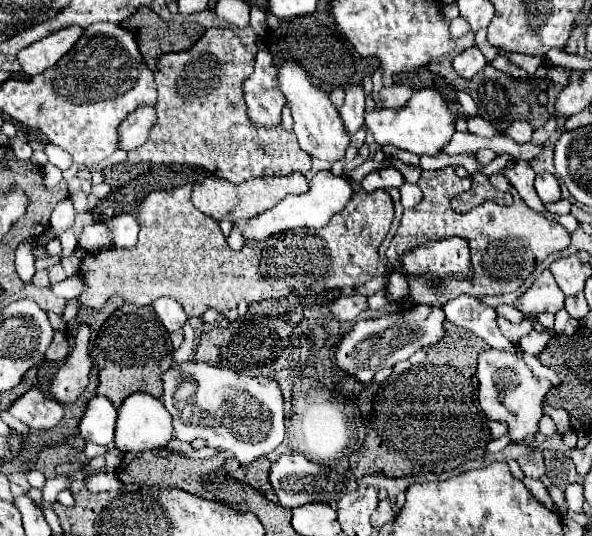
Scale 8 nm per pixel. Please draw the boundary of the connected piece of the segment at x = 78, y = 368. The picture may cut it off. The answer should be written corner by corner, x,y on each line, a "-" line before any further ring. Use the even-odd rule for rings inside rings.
81,324
77,330
73,352
51,380
47,392
61,404
75,402
89,384
89,374
93,366
93,359
88,350
89,340
90,328
87,324

